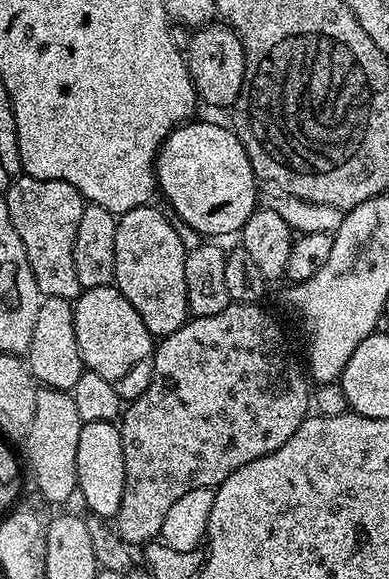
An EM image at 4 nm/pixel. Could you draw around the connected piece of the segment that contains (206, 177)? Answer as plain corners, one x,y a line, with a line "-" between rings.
190,120
184,125
171,131
171,135
162,143
157,153
155,172
157,175
156,188
169,200
171,208
177,212
176,220
182,225
191,227
205,239
221,239
228,233
240,234
247,219
258,208
257,185
259,178
253,174
251,159
237,138
232,128
224,129
221,125
212,125
209,121

